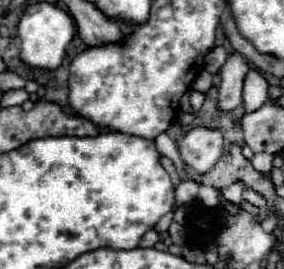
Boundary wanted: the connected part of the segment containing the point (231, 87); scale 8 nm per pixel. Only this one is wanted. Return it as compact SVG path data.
M231 54L221 68L221 86L219 86L219 98L217 108L223 112L231 112L241 104L243 94L243 78L249 72L249 64L241 54Z

